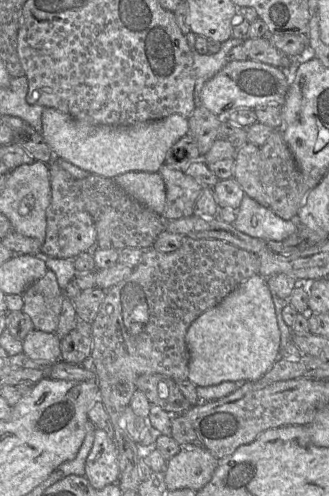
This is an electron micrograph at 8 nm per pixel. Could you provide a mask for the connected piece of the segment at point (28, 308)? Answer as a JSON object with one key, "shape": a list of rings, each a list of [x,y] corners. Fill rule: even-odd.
{"shape":[[[48,269],[42,278],[23,292],[21,311],[30,317],[35,329],[54,333],[59,323],[63,295],[55,273]]]}

